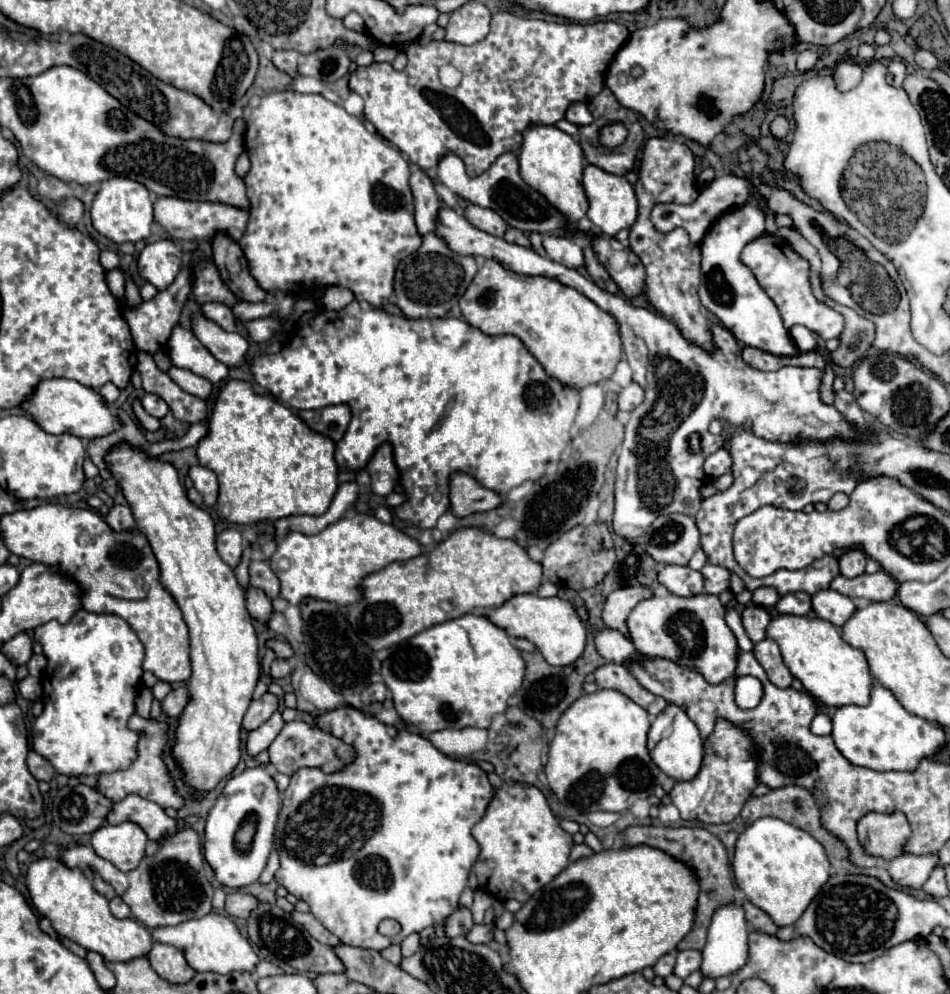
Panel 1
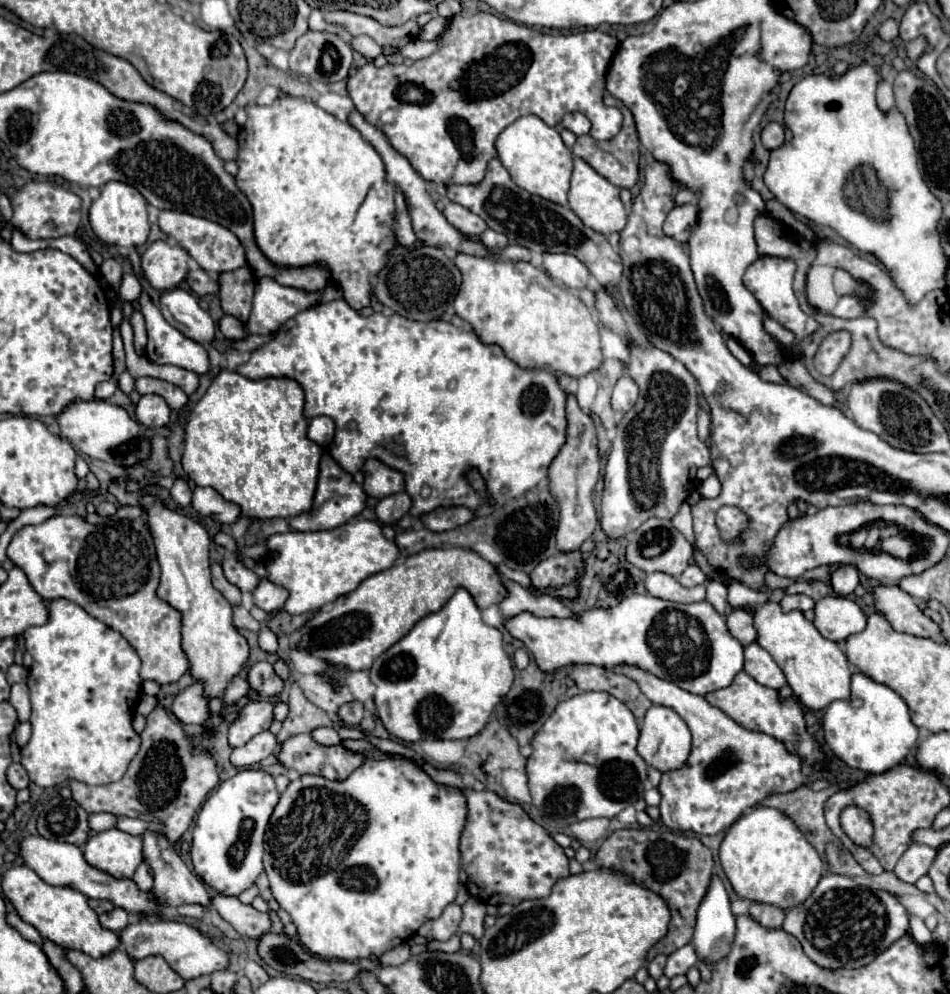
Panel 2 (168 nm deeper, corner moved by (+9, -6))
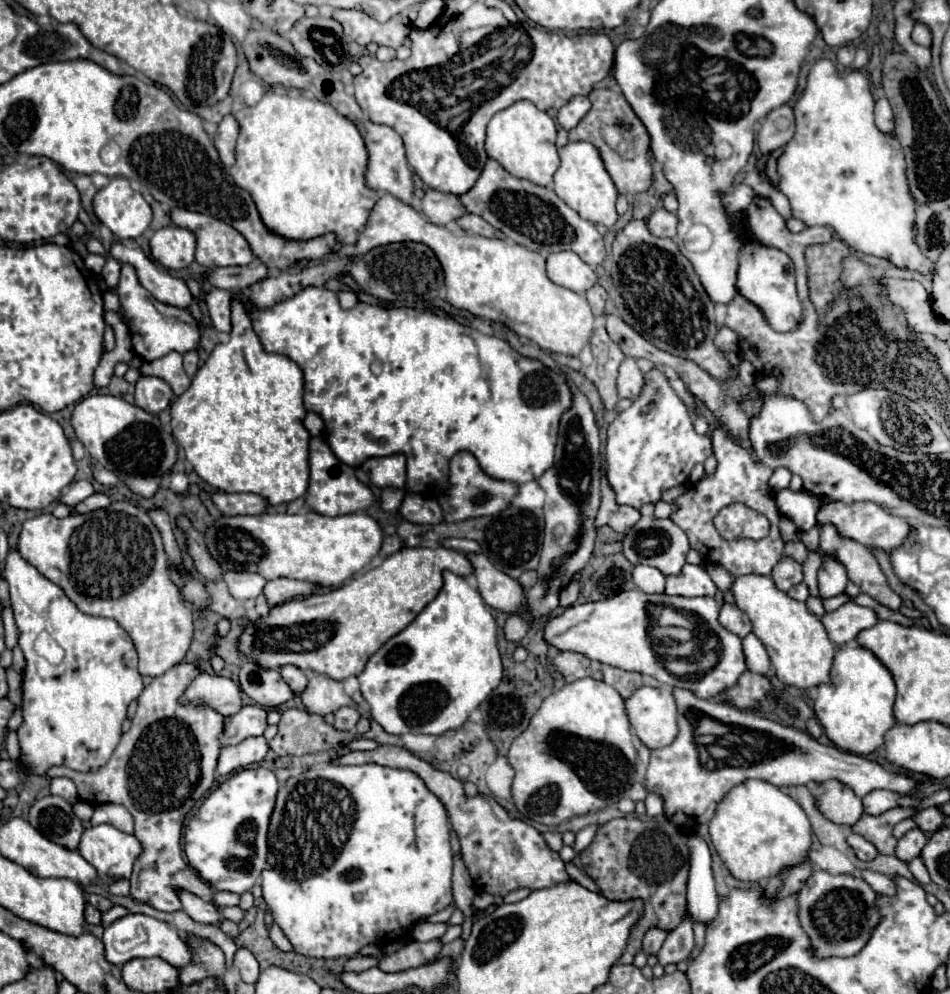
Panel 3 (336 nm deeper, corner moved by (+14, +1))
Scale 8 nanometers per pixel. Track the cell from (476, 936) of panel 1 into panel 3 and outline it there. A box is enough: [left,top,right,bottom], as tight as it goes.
[380,940,442,972]

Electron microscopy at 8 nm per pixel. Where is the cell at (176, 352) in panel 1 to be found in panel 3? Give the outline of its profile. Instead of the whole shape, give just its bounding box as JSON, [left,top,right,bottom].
[116,264,200,362]

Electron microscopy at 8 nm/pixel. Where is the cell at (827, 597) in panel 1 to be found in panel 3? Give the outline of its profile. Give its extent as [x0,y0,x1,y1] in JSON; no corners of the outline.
[822,602,878,646]

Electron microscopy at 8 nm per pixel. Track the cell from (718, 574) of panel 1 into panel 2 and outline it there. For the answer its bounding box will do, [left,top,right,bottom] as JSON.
[679,565,707,587]

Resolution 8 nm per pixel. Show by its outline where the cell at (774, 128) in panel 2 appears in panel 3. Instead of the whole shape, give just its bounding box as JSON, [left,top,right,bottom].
[758,104,794,154]

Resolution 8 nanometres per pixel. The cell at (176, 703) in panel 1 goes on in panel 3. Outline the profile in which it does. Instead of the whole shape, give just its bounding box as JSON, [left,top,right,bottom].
[184,672,242,716]

